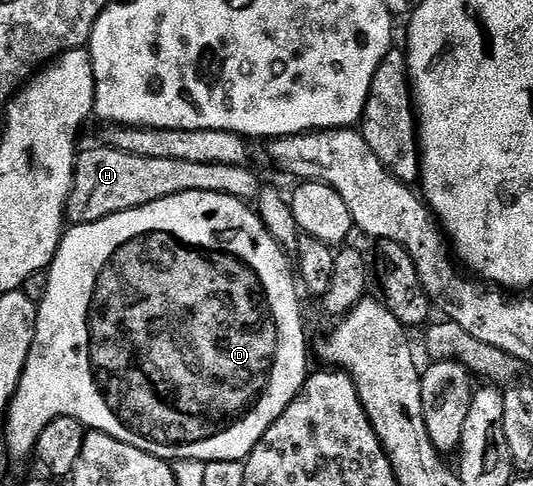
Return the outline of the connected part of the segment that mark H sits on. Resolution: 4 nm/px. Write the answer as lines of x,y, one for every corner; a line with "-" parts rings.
102,145
93,147
90,151
82,150
79,162
73,176
73,188
69,194
69,200
65,203
65,213
70,224
94,223
103,221
115,213
130,211
136,207
147,205
151,201
159,201
163,197
171,197
175,193
187,193
188,191
222,191
236,199
252,200
253,175
248,166
219,165
218,163
200,163
199,161
163,161
151,157
139,157
126,151
119,151
116,147

